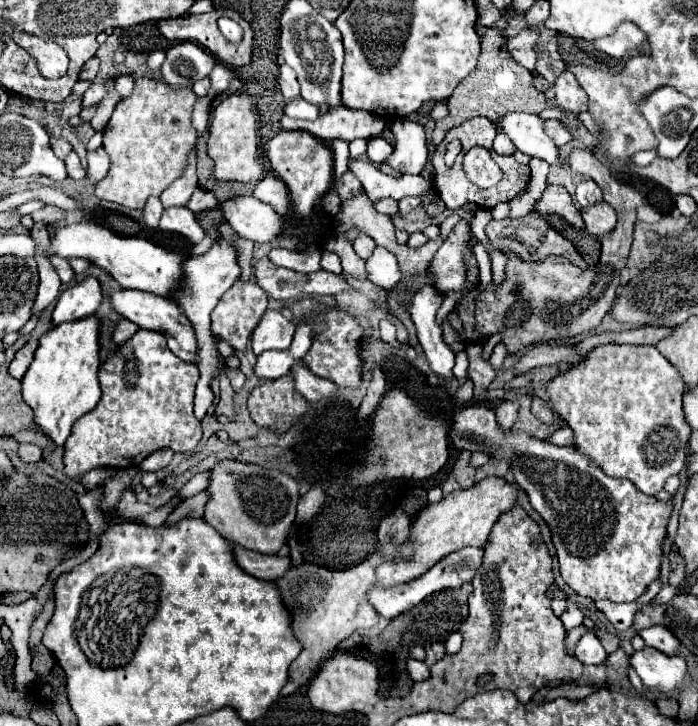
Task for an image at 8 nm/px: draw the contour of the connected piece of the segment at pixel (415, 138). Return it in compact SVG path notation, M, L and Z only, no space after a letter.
M396 120L392 126L396 146L388 164L400 174L420 174L428 160L424 128L412 120Z

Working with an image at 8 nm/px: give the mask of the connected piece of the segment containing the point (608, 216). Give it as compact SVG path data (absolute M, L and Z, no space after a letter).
M598 202L594 206L582 208L582 218L584 218L588 234L592 236L608 234L616 226L616 212L606 202Z

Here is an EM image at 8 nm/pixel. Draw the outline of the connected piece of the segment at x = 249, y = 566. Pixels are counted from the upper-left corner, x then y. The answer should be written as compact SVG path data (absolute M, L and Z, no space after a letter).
M236 544L232 546L234 546L234 556L236 556L238 566L258 580L278 580L278 576L282 576L286 568L290 568L292 564L290 558L266 556L266 554L258 554L258 552L240 548Z

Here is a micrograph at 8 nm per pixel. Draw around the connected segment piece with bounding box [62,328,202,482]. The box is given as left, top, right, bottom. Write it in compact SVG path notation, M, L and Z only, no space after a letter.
M140 328L126 344L118 344L116 352L110 352L106 362L100 368L100 386L102 398L98 406L82 416L74 424L74 432L64 444L64 474L70 480L80 480L92 468L134 468L146 456L160 448L170 448L174 452L192 452L202 438L200 422L194 418L194 388L198 380L198 370L192 364L184 364L174 356L162 332Z

